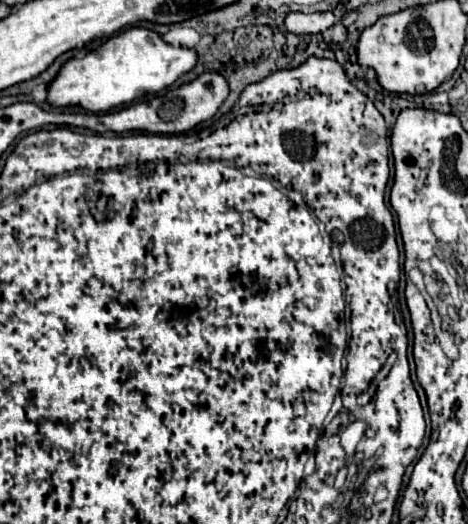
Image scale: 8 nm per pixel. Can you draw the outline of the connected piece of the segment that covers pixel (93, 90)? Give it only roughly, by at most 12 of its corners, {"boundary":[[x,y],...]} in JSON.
{"boundary":[[131,27],[67,61],[47,101],[109,111],[197,65],[153,29]]}

